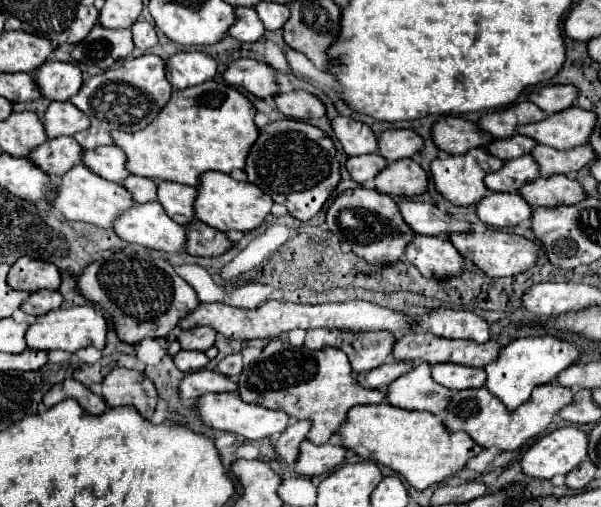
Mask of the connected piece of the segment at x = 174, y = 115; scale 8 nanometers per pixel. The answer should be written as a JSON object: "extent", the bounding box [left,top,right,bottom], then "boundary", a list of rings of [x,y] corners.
{"extent":[114,81,258,185],"boundary":[[[206,81],[202,85],[174,91],[168,105],[160,111],[160,115],[146,127],[136,133],[114,131],[114,145],[126,153],[126,169],[132,175],[142,175],[150,179],[166,179],[182,185],[198,185],[198,177],[204,171],[222,171],[230,173],[232,169],[244,169],[244,161],[250,145],[258,137],[258,129],[254,125],[256,109],[254,105],[234,87],[226,87],[218,81]]]}

